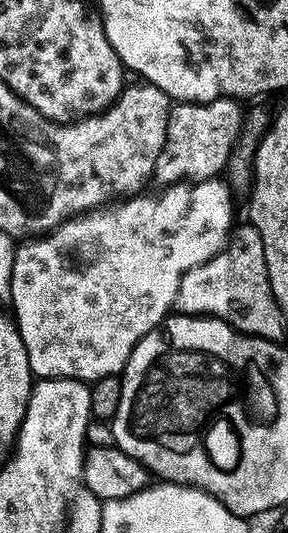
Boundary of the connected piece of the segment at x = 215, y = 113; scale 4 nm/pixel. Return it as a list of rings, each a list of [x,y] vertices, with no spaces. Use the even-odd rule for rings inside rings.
[[[235,98],[210,100],[208,104],[184,104],[176,103],[169,114],[167,133],[165,134],[165,146],[157,158],[154,179],[160,180],[160,185],[170,186],[180,182],[194,182],[197,180],[214,180],[220,175],[219,171],[228,167],[231,154],[235,151],[235,145],[239,143],[239,137],[243,131],[245,119],[244,109],[239,109],[240,101]]]

